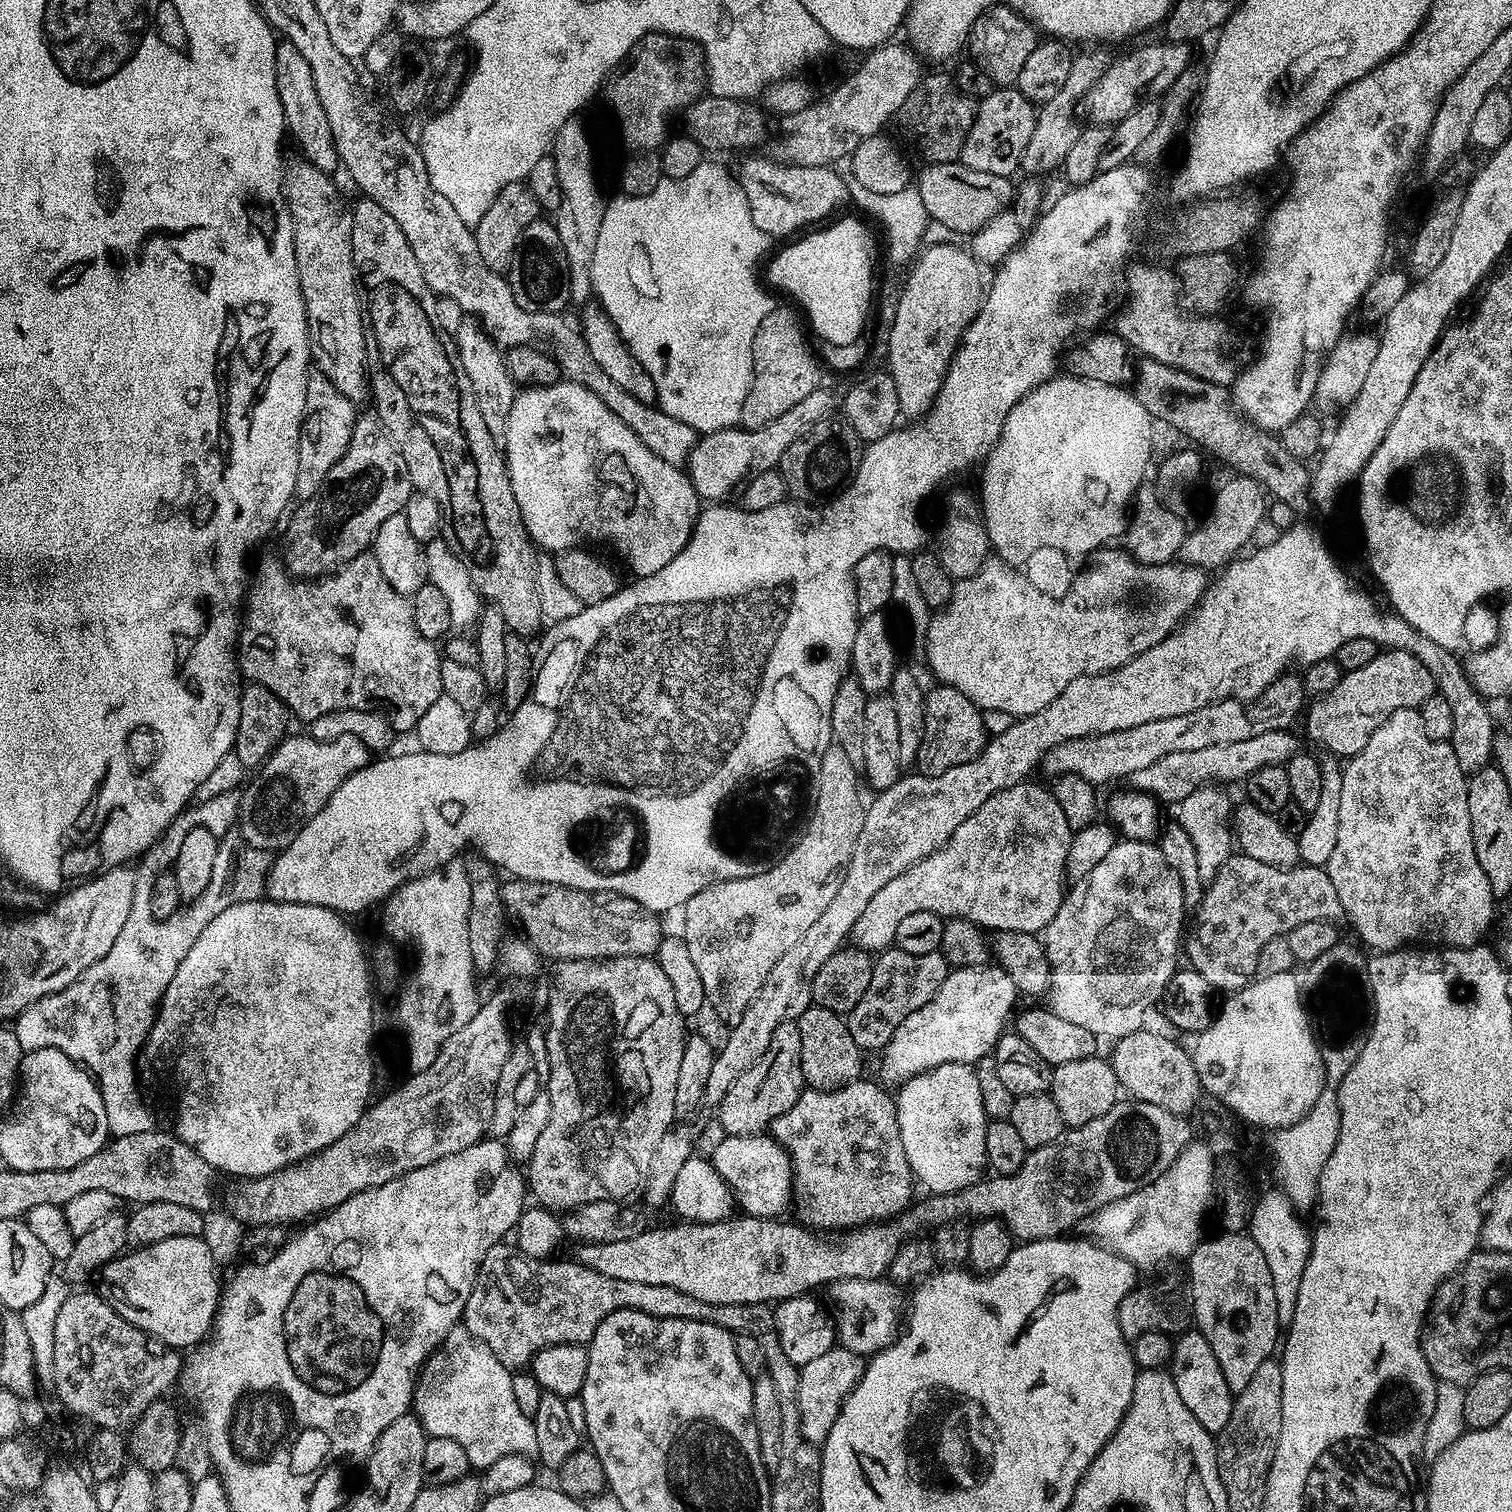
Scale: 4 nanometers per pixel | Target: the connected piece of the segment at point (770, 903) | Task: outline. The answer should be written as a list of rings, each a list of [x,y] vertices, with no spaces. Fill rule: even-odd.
[[[833,742],[821,756],[812,817],[808,819],[806,830],[795,846],[776,861],[770,870],[754,874],[754,878],[719,880],[717,884],[706,886],[701,892],[694,894],[694,898],[690,898],[682,906],[682,939],[690,950],[690,959],[698,969],[698,978],[702,978],[707,1007],[712,1007],[720,1016],[740,1017],[746,1006],[750,1006],[750,998],[754,998],[754,994],[762,990],[762,982],[766,982],[766,974],[770,974],[774,962],[778,962],[778,958],[782,958],[782,954],[786,954],[786,950],[790,950],[790,946],[794,946],[794,942],[798,942],[798,938],[806,934],[808,927],[821,916],[822,910],[826,910],[826,905],[834,898],[834,894],[838,894],[838,886],[842,886],[844,869],[854,854],[858,834],[862,834],[866,804],[865,801],[860,801],[861,777],[854,762],[850,762],[846,750]]]

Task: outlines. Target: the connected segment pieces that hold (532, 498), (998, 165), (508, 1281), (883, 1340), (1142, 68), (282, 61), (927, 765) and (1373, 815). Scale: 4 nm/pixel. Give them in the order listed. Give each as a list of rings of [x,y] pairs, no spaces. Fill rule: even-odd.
[[[541,383],[528,386],[510,406],[510,416],[502,437],[510,486],[522,514],[522,522],[537,549],[559,554],[567,552],[579,540],[601,540],[613,544],[632,567],[633,577],[658,574],[688,544],[692,528],[702,511],[700,495],[688,481],[687,471],[670,462],[662,462],[586,386]]]
[[[996,86],[984,100],[975,105],[975,116],[965,142],[961,147],[959,163],[970,170],[982,170],[982,174],[998,174],[1011,177],[1020,166],[1022,150],[1034,134],[1037,109],[1015,86]]]
[[[501,1242],[486,1250],[470,1298],[464,1307],[462,1324],[479,1344],[489,1348],[502,1366],[509,1370],[520,1370],[531,1365],[532,1360],[543,1348],[559,1344],[587,1345],[594,1330],[614,1310],[638,1310],[654,1318],[682,1318],[683,1320],[701,1320],[721,1325],[729,1330],[752,1330],[752,1327],[764,1330],[773,1323],[774,1312],[767,1304],[711,1304],[694,1298],[694,1294],[682,1294],[674,1286],[650,1286],[650,1282],[622,1282],[622,1278],[606,1278],[598,1270],[590,1270],[575,1259],[532,1260],[524,1256],[511,1243]]]
[[[854,1278],[836,1281],[831,1285],[830,1292],[840,1307],[840,1313],[834,1316],[834,1327],[843,1347],[868,1358],[883,1348],[890,1347],[898,1338],[902,1328],[902,1313],[906,1308],[906,1296],[900,1293],[903,1292],[901,1285],[894,1284],[887,1278]]]
[[[1163,43],[1144,44],[1126,53],[1120,61],[1105,67],[1095,86],[1088,91],[1085,101],[1095,125],[1111,126],[1130,114],[1144,100],[1167,92],[1176,77],[1193,63],[1192,52],[1188,49],[1191,47],[1187,43]]]
[[[285,39],[276,45],[276,85],[284,111],[286,132],[290,140],[300,147],[299,155],[318,170],[335,173],[335,168],[341,167],[340,155],[330,130],[330,122],[326,122],[326,110],[322,110],[322,102],[318,102],[318,90],[314,90],[314,74],[310,74],[310,62],[302,58],[298,46]]]
[[[936,686],[924,697],[924,733],[918,746],[915,767],[921,776],[946,774],[954,766],[970,762],[986,743],[985,713],[957,688]]]
[[[1414,708],[1398,710],[1376,730],[1370,732],[1370,740],[1356,756],[1343,765],[1342,794],[1338,802],[1338,843],[1334,845],[1334,854],[1330,854],[1326,871],[1330,882],[1334,882],[1336,897],[1343,915],[1348,915],[1356,932],[1373,951],[1397,951],[1412,942],[1424,942],[1426,946],[1466,948],[1475,947],[1483,938],[1484,931],[1492,924],[1492,903],[1494,897],[1482,866],[1478,866],[1478,854],[1474,850],[1474,838],[1470,830],[1470,806],[1468,805],[1468,781],[1466,774],[1454,758],[1454,750],[1448,740],[1431,740],[1424,733],[1422,718]]]

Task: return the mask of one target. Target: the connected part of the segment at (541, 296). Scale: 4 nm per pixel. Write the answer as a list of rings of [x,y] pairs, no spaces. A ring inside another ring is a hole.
[[[537,218],[522,230],[522,238],[514,250],[506,269],[506,279],[514,294],[514,302],[522,310],[531,312],[559,312],[570,304],[570,278],[566,250],[558,236],[555,223]]]

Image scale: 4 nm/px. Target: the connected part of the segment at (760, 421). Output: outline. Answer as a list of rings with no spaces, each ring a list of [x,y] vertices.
[[[773,307],[772,312],[762,318],[758,334],[754,334],[752,381],[746,402],[742,402],[739,423],[739,427],[745,430],[761,428],[774,422],[774,418],[782,418],[782,414],[786,414],[786,410],[791,410],[796,403],[802,402],[806,394],[821,387],[821,365],[818,360],[816,365],[816,360],[808,349],[808,340],[804,337],[805,325],[801,317],[797,316],[788,308]]]

